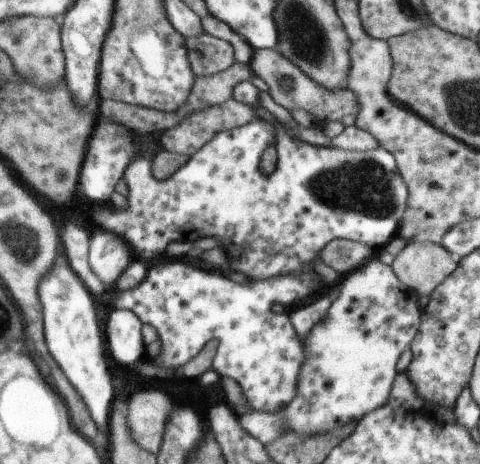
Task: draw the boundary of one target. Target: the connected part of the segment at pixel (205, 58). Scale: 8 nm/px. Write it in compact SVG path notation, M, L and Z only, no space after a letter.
M207 34L198 37L184 36L183 44L188 52L195 80L221 72L234 63L232 46L223 39Z

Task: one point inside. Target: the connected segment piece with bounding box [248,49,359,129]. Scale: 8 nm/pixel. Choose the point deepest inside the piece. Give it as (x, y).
(289, 87)

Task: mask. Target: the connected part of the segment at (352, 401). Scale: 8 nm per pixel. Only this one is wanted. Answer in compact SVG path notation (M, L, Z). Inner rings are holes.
M369 259L363 268L345 276L339 296L303 339L305 360L295 396L279 412L251 411L238 416L242 429L264 446L287 431L298 435L335 431L347 421L357 421L386 405L397 358L417 336L421 324L416 300L416 292L399 282L391 267L379 260Z

